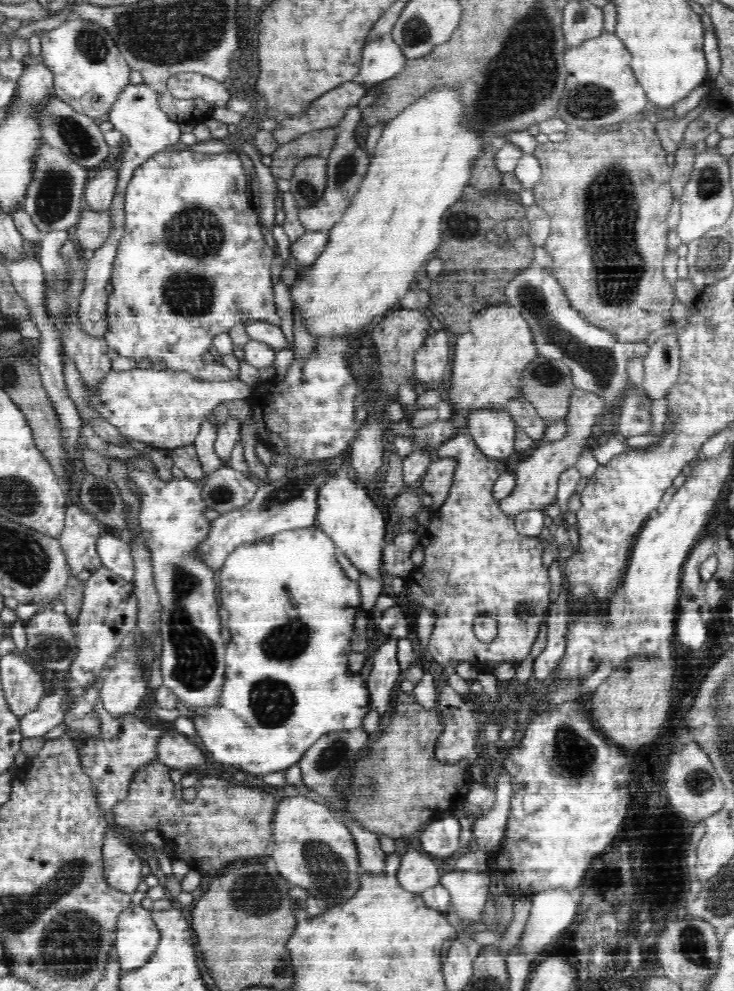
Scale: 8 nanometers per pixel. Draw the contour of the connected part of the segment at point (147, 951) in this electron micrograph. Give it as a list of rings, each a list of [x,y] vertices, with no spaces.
[[[130,902],[118,915],[115,935],[115,951],[125,972],[148,962],[159,945],[161,930],[150,910]]]

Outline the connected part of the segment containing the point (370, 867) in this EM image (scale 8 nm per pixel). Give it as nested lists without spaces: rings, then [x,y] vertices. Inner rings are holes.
[[[348,818],[345,820],[355,836],[363,872],[374,877],[386,875],[387,855],[380,847],[378,835],[373,835],[362,827],[353,824]]]

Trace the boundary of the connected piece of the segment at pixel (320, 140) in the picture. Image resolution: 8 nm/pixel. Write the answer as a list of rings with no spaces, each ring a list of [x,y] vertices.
[[[333,127],[318,128],[308,132],[302,132],[300,136],[294,136],[292,140],[281,143],[271,154],[271,171],[276,178],[290,180],[295,168],[306,157],[322,155],[328,158],[334,142],[337,140],[337,132]]]

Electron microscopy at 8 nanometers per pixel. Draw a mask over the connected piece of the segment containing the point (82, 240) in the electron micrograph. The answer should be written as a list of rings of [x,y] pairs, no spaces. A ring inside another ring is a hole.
[[[82,203],[80,220],[76,224],[76,240],[84,249],[99,249],[111,235],[113,216],[109,210],[95,210]]]

